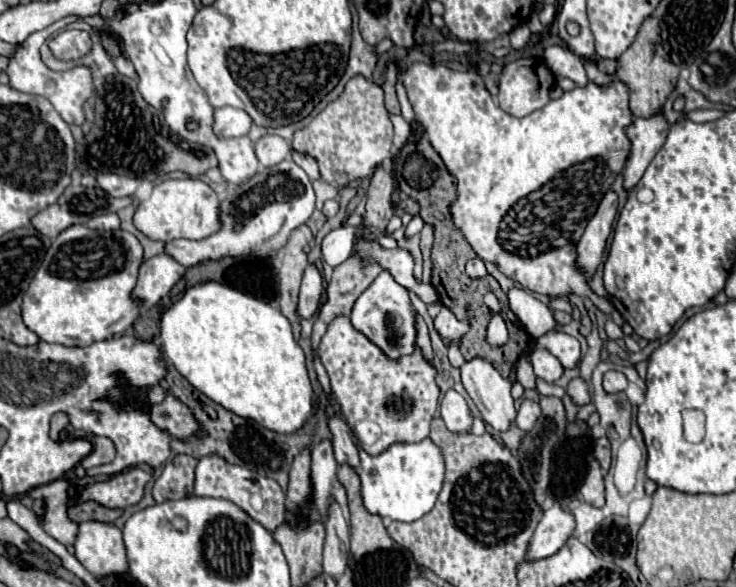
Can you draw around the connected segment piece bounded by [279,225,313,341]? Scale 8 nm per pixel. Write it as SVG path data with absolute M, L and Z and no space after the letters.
M307 225L297 227L291 237L287 239L285 247L281 249L281 269L279 269L279 305L281 313L291 321L293 335L299 341L301 339L301 319L297 315L297 297L299 297L299 285L303 271L307 267L307 255L303 253L303 247L313 239Z

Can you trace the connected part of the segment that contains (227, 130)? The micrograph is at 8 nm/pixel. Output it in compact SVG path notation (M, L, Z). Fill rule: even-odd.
M221 107L215 109L215 121L213 121L213 133L217 137L241 137L247 135L251 127L251 117L235 107Z

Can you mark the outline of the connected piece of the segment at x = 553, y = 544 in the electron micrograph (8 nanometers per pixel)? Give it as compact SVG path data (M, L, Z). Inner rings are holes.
M555 503L543 513L543 519L539 521L535 529L525 561L531 563L531 561L541 561L545 557L555 555L565 545L565 541L571 537L573 529L575 529L573 515L561 509L559 503Z

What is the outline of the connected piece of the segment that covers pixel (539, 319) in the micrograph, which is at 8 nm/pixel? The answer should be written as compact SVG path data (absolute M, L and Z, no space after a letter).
M511 287L505 293L509 299L511 311L517 315L517 319L523 323L523 327L533 337L543 337L543 333L559 329L559 325L553 319L553 313L547 309L547 305L537 301L529 293L525 293L525 289Z

